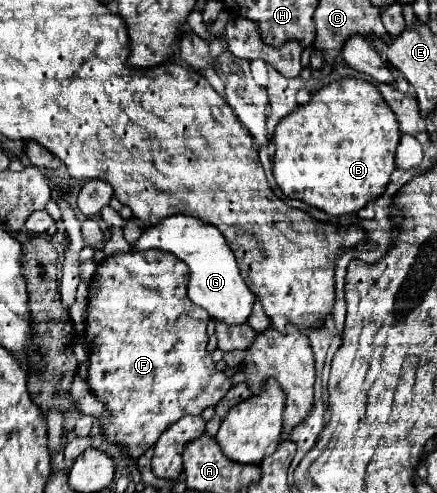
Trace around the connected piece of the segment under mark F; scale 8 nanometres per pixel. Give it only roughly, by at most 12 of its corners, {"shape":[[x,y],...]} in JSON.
{"shape":[[103,258],[85,310],[89,392],[137,460],[227,394],[189,268]]}

